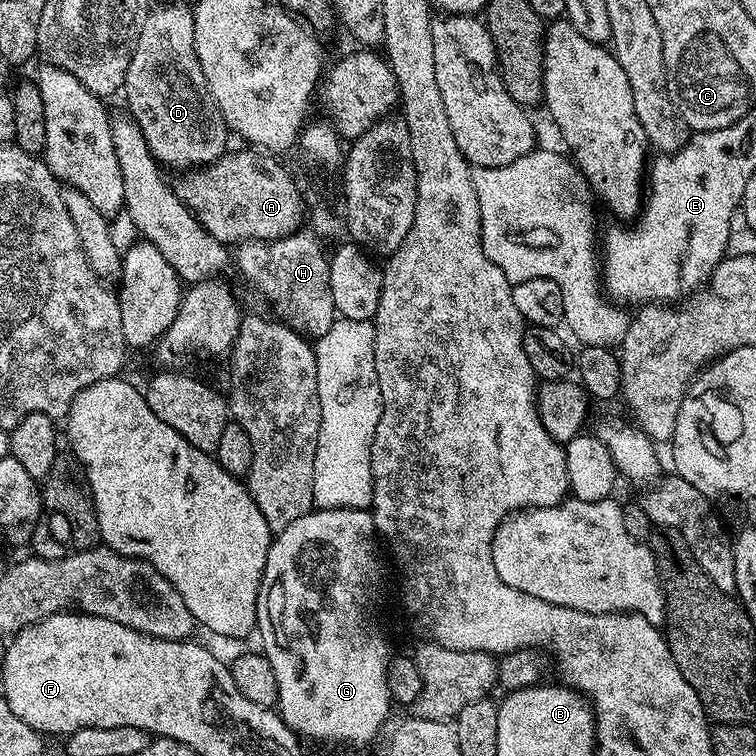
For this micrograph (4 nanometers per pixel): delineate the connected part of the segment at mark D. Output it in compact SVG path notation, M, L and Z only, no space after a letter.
M164 4L161 8L153 7L149 11L126 70L122 96L128 99L127 111L142 130L153 158L161 165L192 170L197 166L214 163L229 147L229 130L213 104L212 97L208 95L206 78L194 50L194 18L189 5Z

